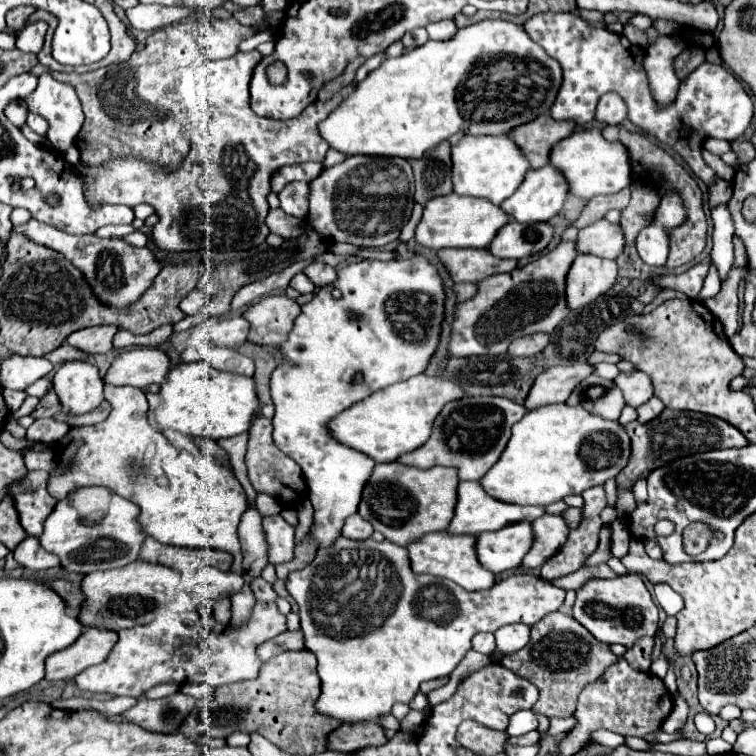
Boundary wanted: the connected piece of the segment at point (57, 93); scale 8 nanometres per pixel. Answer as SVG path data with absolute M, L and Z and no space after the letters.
M40 75L38 89L34 95L30 95L30 99L26 99L26 105L28 105L28 111L38 113L40 117L44 117L50 123L48 141L52 143L54 149L58 149L62 153L76 143L78 133L80 133L82 123L84 123L84 115L82 115L82 105L80 105L78 93L72 85L60 83L52 75Z

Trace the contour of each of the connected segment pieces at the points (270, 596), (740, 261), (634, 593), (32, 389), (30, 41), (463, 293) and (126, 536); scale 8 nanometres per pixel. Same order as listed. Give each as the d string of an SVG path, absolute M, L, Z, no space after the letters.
M260 577L260 579L254 579L254 583L252 583L252 593L254 593L256 601L264 601L264 603L270 603L270 601L276 601L276 599L278 599L278 595L276 595L274 589L272 589L272 585L266 583L262 577Z
M738 235L734 237L734 267L746 267L746 251Z
M628 573L614 579L594 577L586 581L580 589L576 589L574 619L582 623L602 643L622 643L632 647L636 639L644 635L654 635L658 631L658 617L660 609L654 603L640 575Z
M38 379L36 383L32 383L28 389L26 389L26 393L28 395L36 395L36 397L42 397L42 395L46 395L46 391L50 389L50 381L48 379Z
M36 21L20 31L16 37L16 47L26 51L26 53L38 53L44 45L44 35L46 35L48 25L44 21Z
M458 283L458 285L454 287L454 295L456 295L458 301L470 299L474 293L476 293L476 285L474 285L474 283Z
M112 495L108 511L92 523L82 519L82 515L70 505L68 499L62 499L58 501L50 517L44 521L44 531L38 537L38 541L48 553L54 553L60 559L60 565L66 571L72 573L86 575L92 571L124 567L136 561L140 545L144 541L144 533L138 529L138 523L134 521L136 515L138 507L134 503L126 501L120 495Z

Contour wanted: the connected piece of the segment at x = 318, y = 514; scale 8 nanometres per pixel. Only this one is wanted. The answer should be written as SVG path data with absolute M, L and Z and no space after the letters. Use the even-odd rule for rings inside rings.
M422 255L394 261L364 259L358 263L350 263L338 271L334 287L342 291L340 299L334 299L330 289L320 289L316 297L302 307L302 313L298 315L294 329L288 335L288 341L282 345L286 361L274 369L270 379L270 395L276 407L272 419L274 443L282 453L292 457L300 465L306 477L308 497L314 507L310 537L316 541L318 549L332 547L334 541L342 535L342 525L352 513L356 513L362 485L368 481L376 465L370 457L334 443L334 439L326 435L326 421L378 389L420 375L438 345L440 323L444 317L442 281L436 269ZM348 311L360 313L360 319L352 321L348 317ZM358 371L364 375L364 381L352 385L352 377Z

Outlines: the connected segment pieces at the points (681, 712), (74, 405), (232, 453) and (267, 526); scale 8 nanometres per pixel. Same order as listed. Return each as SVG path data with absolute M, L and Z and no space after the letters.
M676 693L676 707L674 707L674 711L668 715L668 719L664 721L662 731L666 731L666 733L674 733L676 729L684 727L686 717L688 717L688 705L686 705L686 701Z
M86 361L62 363L52 383L68 415L84 415L104 401L104 381L98 367Z
M244 432L231 438L220 439L220 446L229 454L230 463L234 470L235 476L242 485L249 502L255 504L257 491L252 487L249 481L244 460L248 442L248 434L249 432Z
M282 515L262 517L262 529L268 543L268 561L272 565L292 559L294 549L294 527L288 525Z

